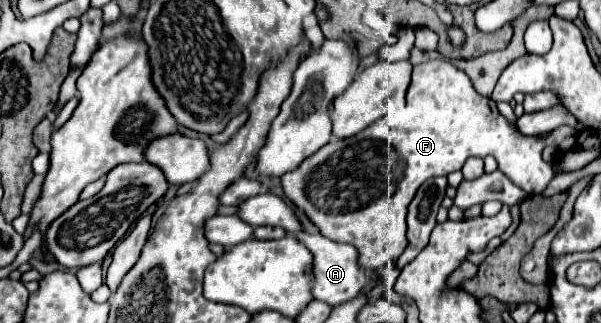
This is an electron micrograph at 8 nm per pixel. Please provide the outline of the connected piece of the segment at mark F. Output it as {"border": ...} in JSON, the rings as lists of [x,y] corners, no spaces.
{"border":[[[436,59],[414,65],[412,81],[406,93],[406,113],[396,131],[386,135],[386,139],[360,139],[360,135],[342,141],[332,139],[324,149],[318,151],[318,155],[308,157],[296,171],[284,175],[282,185],[284,195],[318,227],[324,237],[354,245],[358,251],[358,265],[366,273],[372,273],[398,259],[408,245],[406,209],[426,179],[462,169],[468,157],[484,159],[486,155],[492,155],[498,161],[498,169],[514,185],[524,189],[528,195],[542,195],[554,177],[552,167],[542,159],[542,149],[548,145],[556,151],[570,151],[576,145],[576,129],[562,125],[542,137],[526,137],[504,115],[500,115],[490,97],[476,93],[470,77],[464,71],[456,69],[446,59]]]}

